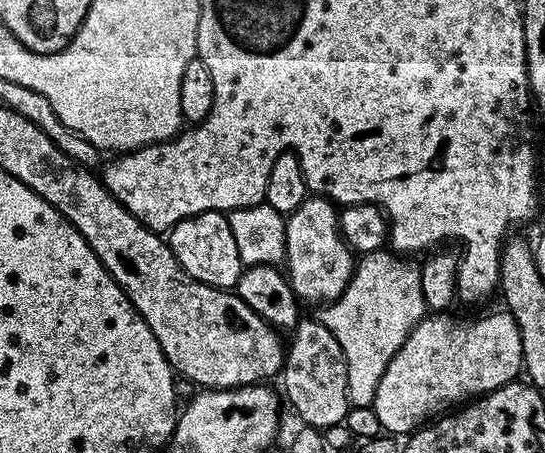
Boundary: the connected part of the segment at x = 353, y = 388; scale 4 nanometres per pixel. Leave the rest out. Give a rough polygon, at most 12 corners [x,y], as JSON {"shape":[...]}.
{"shape":[[364,255],[319,321],[346,357],[354,406],[426,317],[421,272]]}

